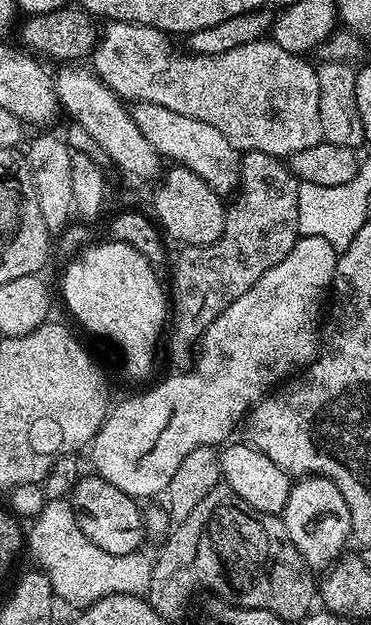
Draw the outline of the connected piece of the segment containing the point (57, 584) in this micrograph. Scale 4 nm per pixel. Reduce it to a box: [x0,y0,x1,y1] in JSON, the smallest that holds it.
[28,499,151,606]

